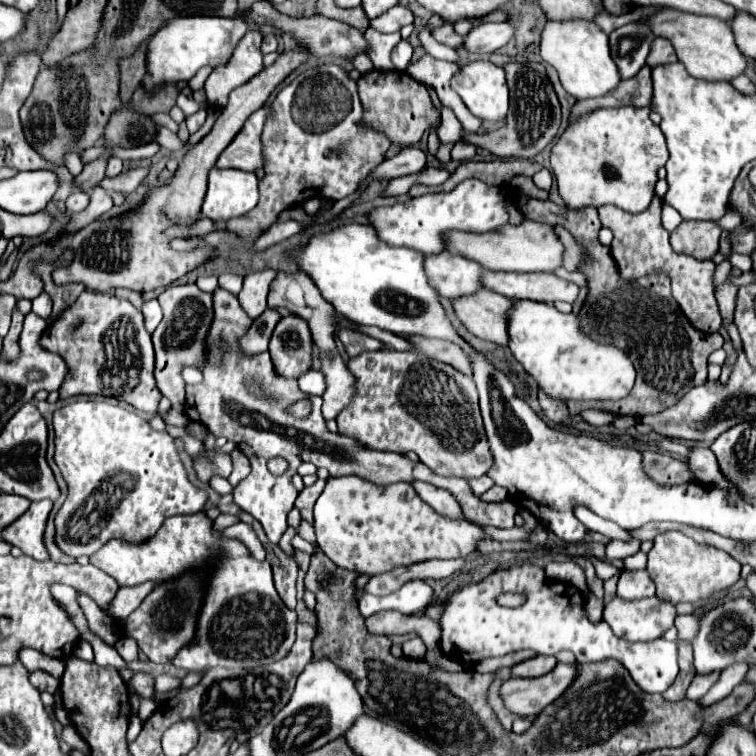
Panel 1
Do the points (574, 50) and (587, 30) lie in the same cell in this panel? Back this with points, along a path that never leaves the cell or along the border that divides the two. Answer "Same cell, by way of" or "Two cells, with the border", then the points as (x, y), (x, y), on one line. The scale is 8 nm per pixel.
Same cell, by way of (578, 40)

